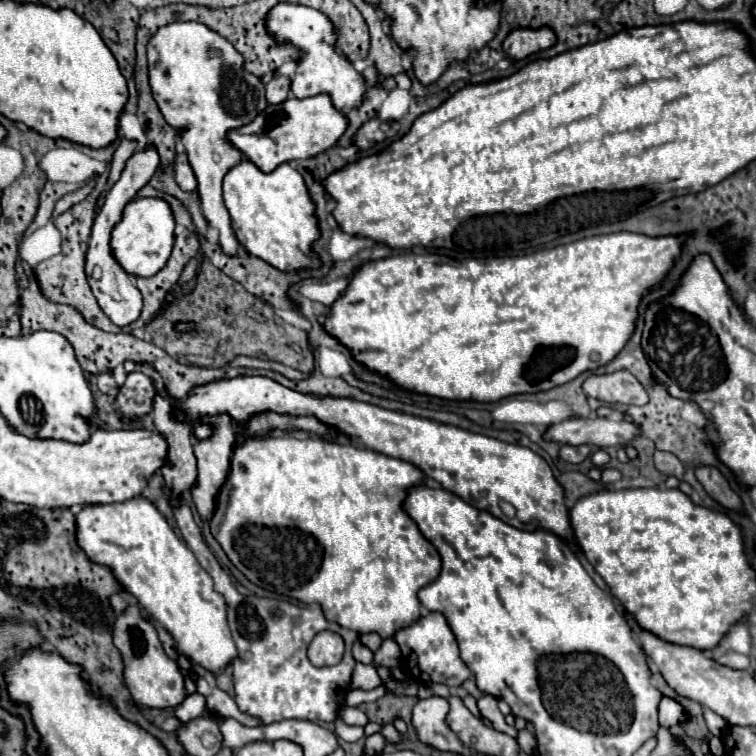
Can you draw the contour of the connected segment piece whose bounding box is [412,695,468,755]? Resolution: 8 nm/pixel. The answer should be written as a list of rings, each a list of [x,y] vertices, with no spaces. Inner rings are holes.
[[[428,697],[428,699],[420,699],[414,705],[412,711],[412,725],[418,731],[418,737],[440,749],[440,751],[456,751],[456,753],[466,753],[468,749],[458,741],[456,733],[452,733],[452,729],[446,723],[446,715],[448,715],[448,701],[444,697]]]

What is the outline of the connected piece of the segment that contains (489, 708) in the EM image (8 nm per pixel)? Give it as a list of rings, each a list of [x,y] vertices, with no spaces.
[[[482,695],[480,699],[478,699],[478,709],[480,709],[480,713],[488,719],[488,721],[492,721],[492,725],[494,725],[494,729],[498,729],[498,731],[502,731],[502,733],[508,733],[510,737],[518,737],[518,729],[516,727],[510,727],[506,721],[504,721],[504,715],[498,709],[498,701],[492,697],[492,695]]]

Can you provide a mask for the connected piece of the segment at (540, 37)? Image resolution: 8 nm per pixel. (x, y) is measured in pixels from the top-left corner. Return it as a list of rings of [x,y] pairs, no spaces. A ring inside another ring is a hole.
[[[542,27],[538,31],[516,29],[504,39],[504,53],[512,61],[520,61],[520,59],[526,59],[538,51],[550,49],[554,43],[556,43],[556,35],[548,27]]]

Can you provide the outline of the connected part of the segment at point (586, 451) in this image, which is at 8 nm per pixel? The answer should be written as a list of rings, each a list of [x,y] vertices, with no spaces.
[[[562,445],[560,449],[560,457],[568,463],[582,463],[586,457],[590,455],[590,447],[582,445],[582,447],[570,447],[570,445]]]

